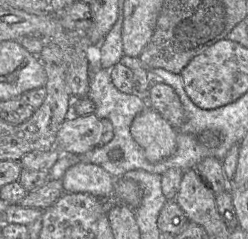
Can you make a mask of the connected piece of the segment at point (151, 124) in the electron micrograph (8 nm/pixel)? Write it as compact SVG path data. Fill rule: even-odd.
M151 107L135 116L130 133L152 163L168 158L176 150L177 130Z

